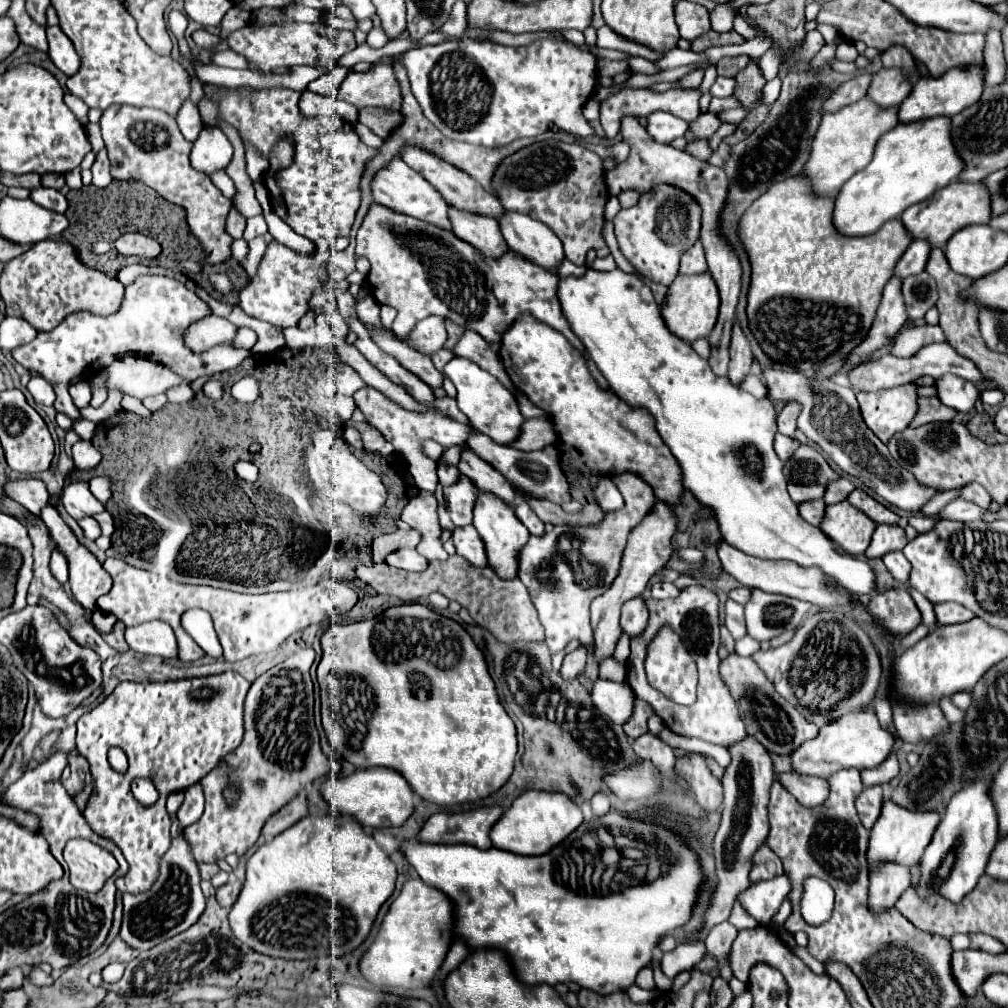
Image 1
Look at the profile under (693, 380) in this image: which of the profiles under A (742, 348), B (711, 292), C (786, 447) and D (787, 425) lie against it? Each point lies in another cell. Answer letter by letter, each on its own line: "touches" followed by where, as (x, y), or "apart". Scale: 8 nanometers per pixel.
A: touches (731, 381)
B: touches (669, 329)
C: touches (775, 451)
D: touches (776, 424)

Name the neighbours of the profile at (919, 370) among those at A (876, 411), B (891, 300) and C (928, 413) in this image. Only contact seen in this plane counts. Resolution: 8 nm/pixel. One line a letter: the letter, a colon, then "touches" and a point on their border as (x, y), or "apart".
A: touches (885, 388)
B: touches (859, 363)
C: apart

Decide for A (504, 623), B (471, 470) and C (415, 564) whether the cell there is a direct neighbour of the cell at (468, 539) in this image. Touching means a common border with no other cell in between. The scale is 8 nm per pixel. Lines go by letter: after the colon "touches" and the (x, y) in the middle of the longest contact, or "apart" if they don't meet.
A: touches (469, 561)
B: apart
C: apart

